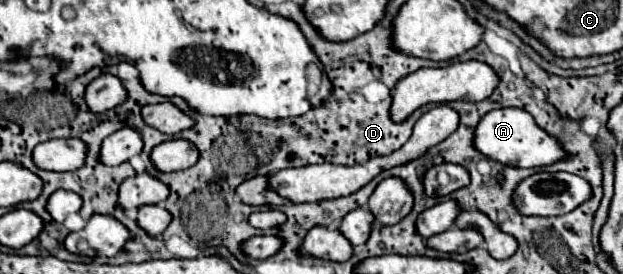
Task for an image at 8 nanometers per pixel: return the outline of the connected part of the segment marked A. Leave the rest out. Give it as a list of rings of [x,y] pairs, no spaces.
[[[516,107],[494,109],[486,113],[476,127],[474,147],[486,157],[510,167],[544,167],[570,157],[570,153],[554,135],[548,135],[544,129],[540,129],[528,111]]]

